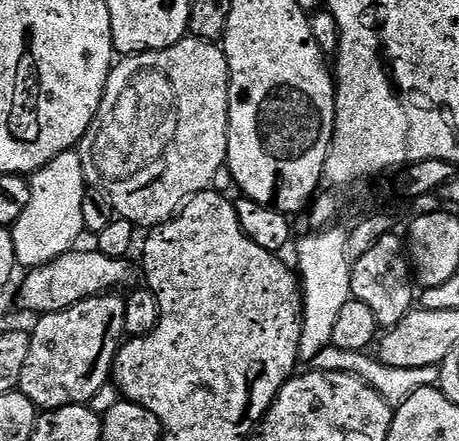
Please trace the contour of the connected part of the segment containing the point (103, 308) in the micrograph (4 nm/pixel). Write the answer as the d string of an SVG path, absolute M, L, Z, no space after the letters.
M115 291L103 292L100 296L91 296L82 302L78 302L74 306L70 306L66 310L58 310L57 312L46 312L39 317L40 320L33 328L30 328L30 355L26 357L26 366L22 369L22 376L18 390L26 398L30 398L30 402L34 402L37 410L47 410L50 408L61 408L62 406L70 406L71 404L88 404L94 398L94 394L98 394L98 390L102 390L104 384L109 383L110 377L113 375L116 366L116 355L120 352L120 346L125 339L124 323L126 322L126 299L123 295L117 294Z

